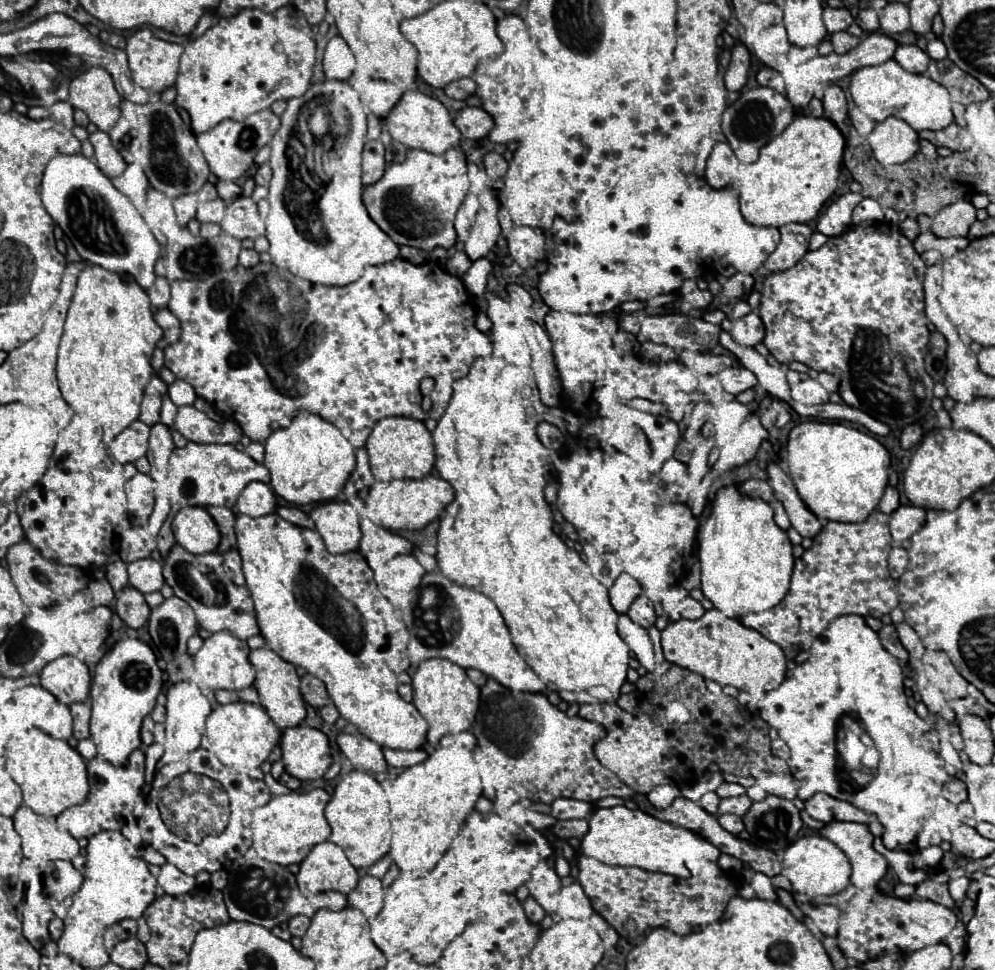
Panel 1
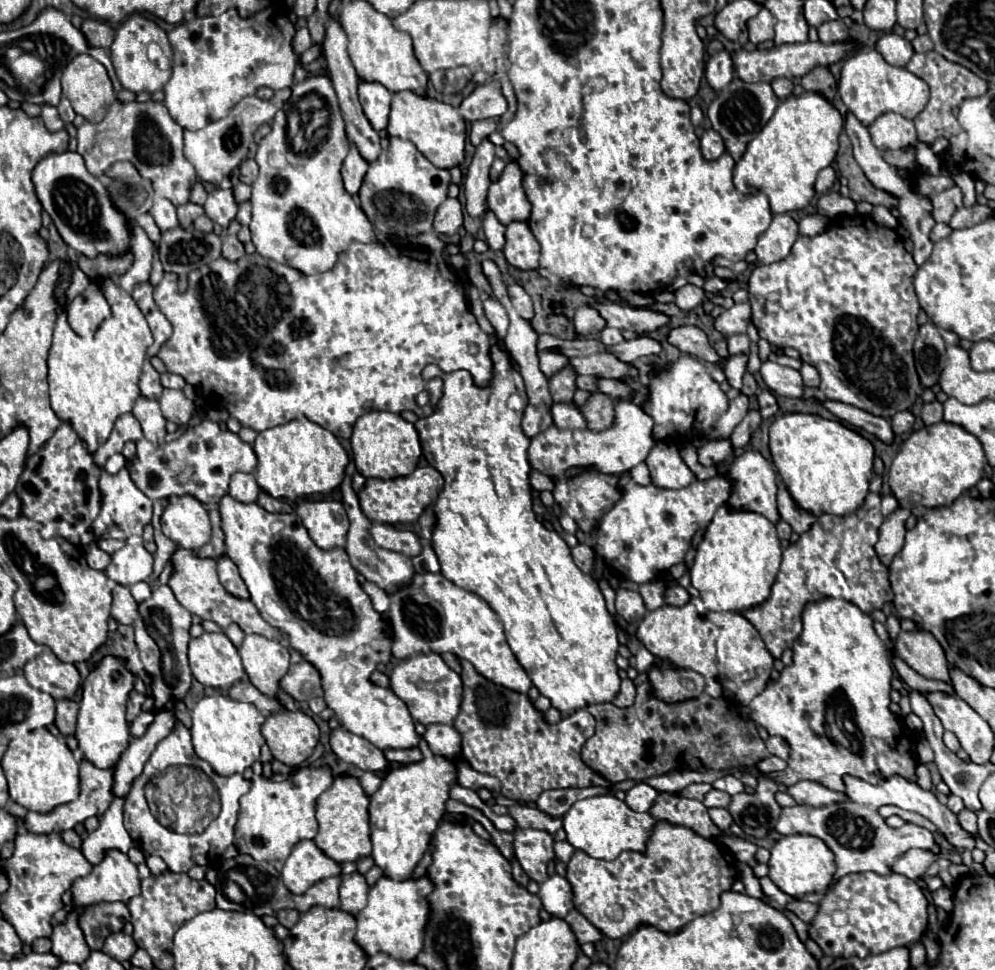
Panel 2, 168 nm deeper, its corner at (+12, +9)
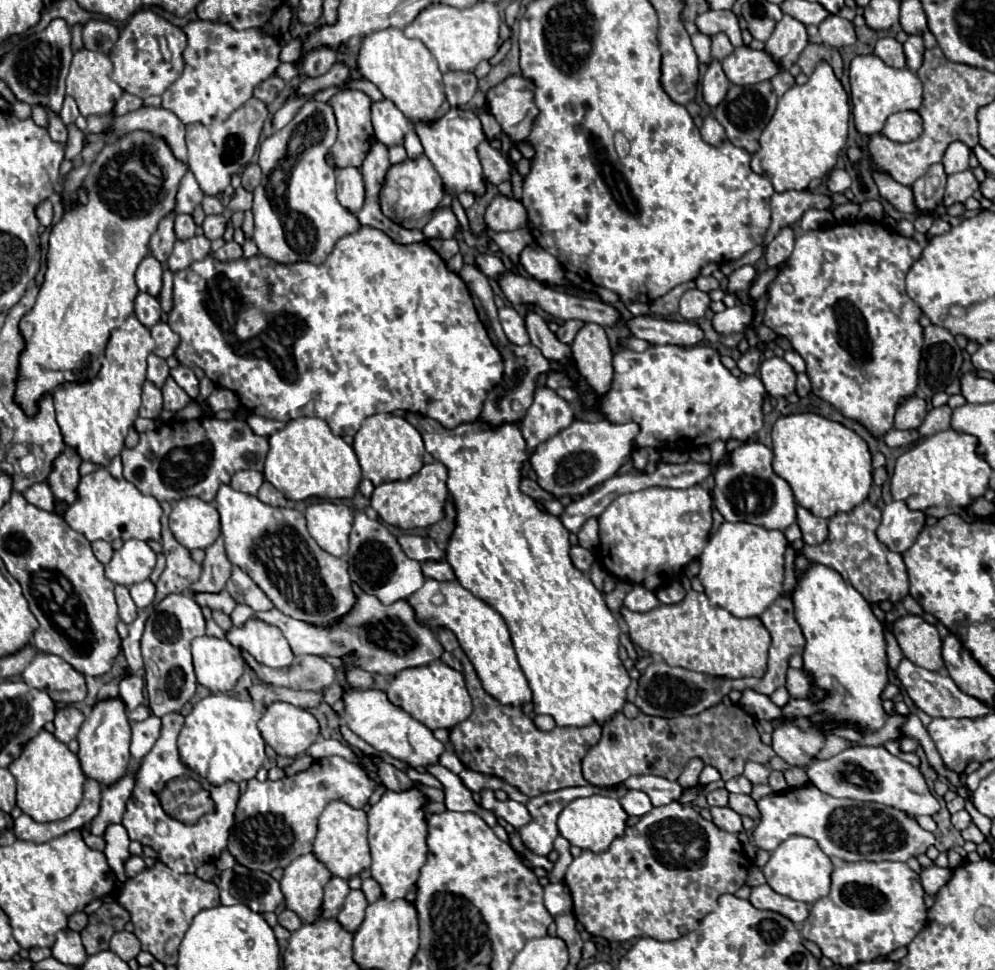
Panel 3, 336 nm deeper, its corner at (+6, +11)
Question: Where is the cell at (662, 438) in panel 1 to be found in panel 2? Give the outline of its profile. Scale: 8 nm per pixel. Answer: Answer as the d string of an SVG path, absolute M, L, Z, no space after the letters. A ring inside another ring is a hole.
M618 401L612 429L602 433L592 433L588 429L564 431L552 425L544 433L532 437L528 459L536 471L542 471L550 477L558 477L562 471L570 467L592 467L602 473L620 475L630 471L634 465L646 461L646 455L652 451L656 443L658 439L654 439L654 419L646 415L644 407L632 401Z

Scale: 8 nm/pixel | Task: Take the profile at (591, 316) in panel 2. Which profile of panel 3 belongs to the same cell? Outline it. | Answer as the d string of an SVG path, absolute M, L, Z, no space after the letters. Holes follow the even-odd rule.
M572 319L572 321L566 321L566 323L562 323L560 327L558 327L558 331L556 331L556 337L562 341L562 343L572 343L574 341L574 337L576 337L576 333L578 333L578 329L582 327L582 321L576 321L576 319Z

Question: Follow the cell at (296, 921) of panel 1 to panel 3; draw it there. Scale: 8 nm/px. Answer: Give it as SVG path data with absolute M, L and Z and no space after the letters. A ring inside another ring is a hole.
M282 909L282 911L278 913L278 923L280 923L282 927L286 927L288 931L296 931L296 929L302 927L302 921L300 921L298 915L296 915L294 911L290 911L290 909Z

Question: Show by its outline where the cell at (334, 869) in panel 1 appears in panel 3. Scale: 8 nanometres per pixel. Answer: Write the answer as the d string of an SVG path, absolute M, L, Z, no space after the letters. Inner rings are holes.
M312 853L294 859L280 879L284 905L292 909L302 923L316 921L320 917L324 885L330 877L330 871Z

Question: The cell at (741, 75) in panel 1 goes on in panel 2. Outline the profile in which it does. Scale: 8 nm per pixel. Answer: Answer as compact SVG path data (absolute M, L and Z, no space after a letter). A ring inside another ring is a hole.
M726 49L712 55L706 63L706 79L708 83L720 91L722 87L726 87L734 77L734 61L732 61L732 53L728 53Z

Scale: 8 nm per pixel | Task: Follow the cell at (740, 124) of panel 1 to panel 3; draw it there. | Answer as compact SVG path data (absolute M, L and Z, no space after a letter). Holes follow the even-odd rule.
M762 81L762 83L746 85L746 87L732 85L728 89L726 99L714 109L714 117L726 129L726 137L728 137L728 141L732 145L742 147L742 149L746 149L750 153L756 153L760 149L760 145L758 145L760 133L768 125L768 121L770 121L770 117L772 117L772 113L776 109L776 101L778 101L778 97L774 95L770 81Z

